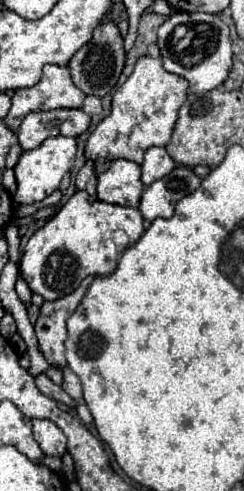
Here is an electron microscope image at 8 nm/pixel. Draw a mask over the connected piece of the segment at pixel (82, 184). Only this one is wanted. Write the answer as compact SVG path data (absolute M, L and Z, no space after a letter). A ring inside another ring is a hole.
M87 160L87 164L79 170L77 174L77 190L89 192L91 198L95 198L95 188L97 188L97 174L95 174L95 164Z

